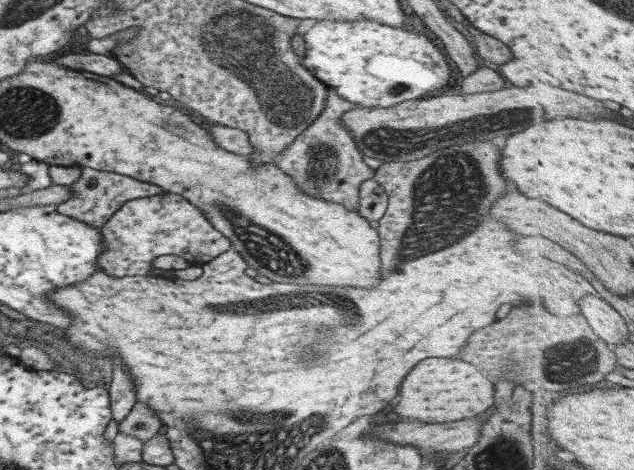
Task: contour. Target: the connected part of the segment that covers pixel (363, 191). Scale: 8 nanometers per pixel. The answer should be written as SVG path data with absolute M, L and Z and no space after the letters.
M374 179L363 181L359 185L357 196L356 212L359 216L368 222L378 221L383 216L387 206L387 194Z

